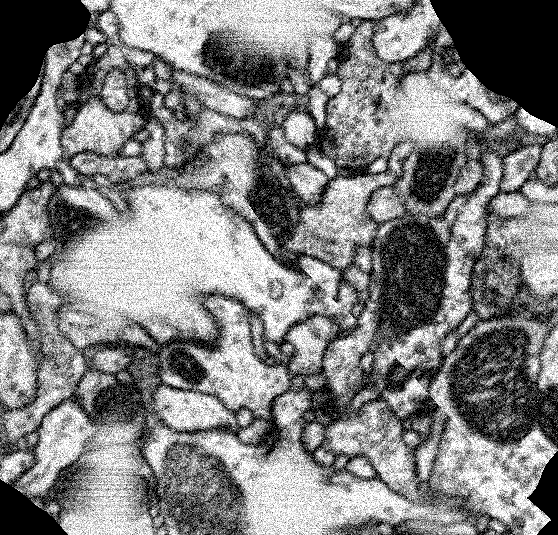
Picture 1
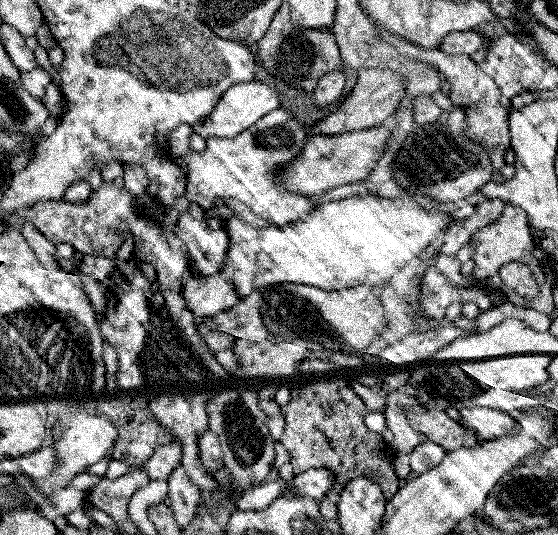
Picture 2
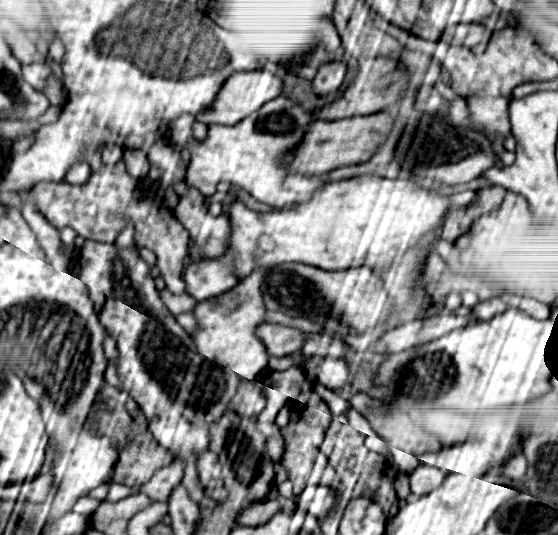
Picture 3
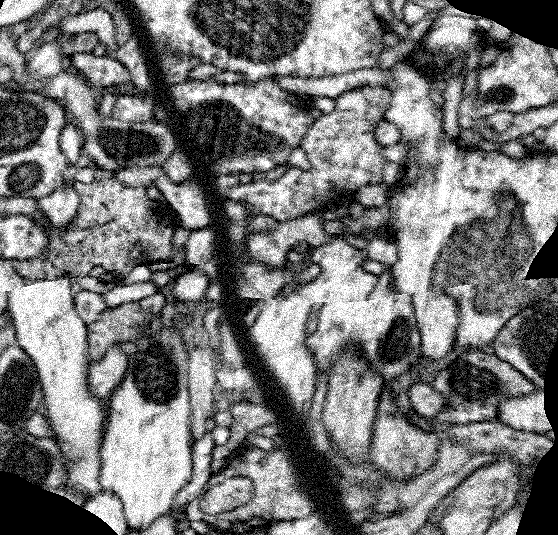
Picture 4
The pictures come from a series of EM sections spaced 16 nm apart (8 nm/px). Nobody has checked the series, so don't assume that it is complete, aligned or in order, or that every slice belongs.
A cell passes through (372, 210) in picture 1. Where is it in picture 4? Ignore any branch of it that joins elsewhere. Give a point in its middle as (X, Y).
(180, 167)

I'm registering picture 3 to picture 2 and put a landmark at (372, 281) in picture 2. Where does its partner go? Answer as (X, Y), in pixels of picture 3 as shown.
(373, 262)

